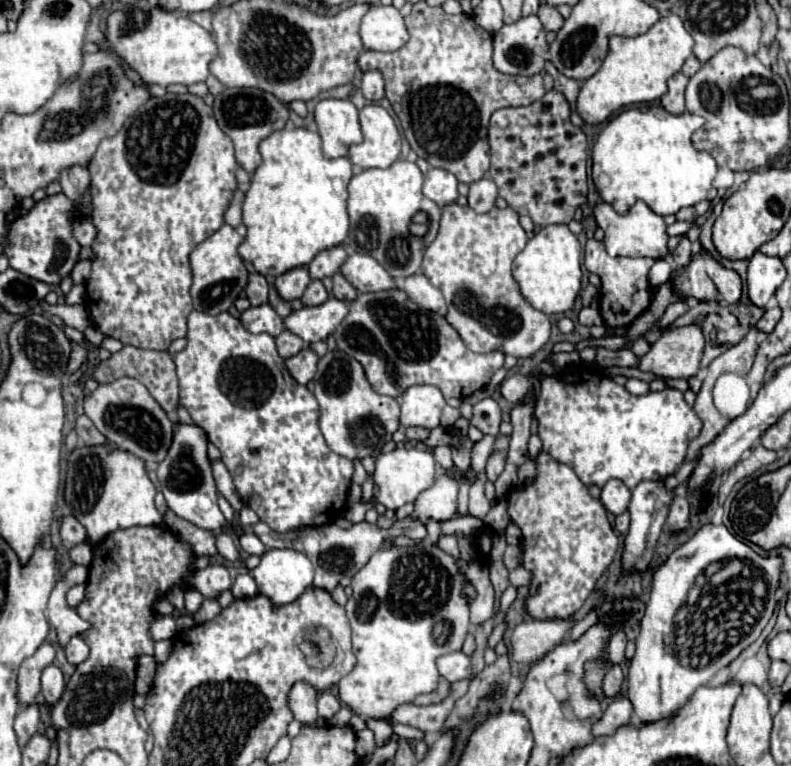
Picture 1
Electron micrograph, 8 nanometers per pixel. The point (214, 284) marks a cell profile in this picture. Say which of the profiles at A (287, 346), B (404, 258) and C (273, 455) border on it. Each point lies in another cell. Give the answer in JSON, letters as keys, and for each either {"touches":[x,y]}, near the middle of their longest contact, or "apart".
{"A":"apart","B":"apart","C":{"touches":[210,313]}}

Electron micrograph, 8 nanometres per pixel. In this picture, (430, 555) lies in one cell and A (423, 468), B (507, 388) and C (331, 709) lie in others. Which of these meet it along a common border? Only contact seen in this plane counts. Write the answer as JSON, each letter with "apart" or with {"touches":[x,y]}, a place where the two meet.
{"A":"apart","B":"apart","C":{"touches":[339,699]}}

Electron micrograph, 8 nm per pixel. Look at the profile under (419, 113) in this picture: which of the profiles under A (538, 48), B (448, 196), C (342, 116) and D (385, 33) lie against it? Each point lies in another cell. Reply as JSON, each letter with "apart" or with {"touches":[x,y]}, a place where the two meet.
{"A":{"touches":[501,71]},"B":{"touches":[446,169]},"C":"apart","D":{"touches":[399,47]}}

